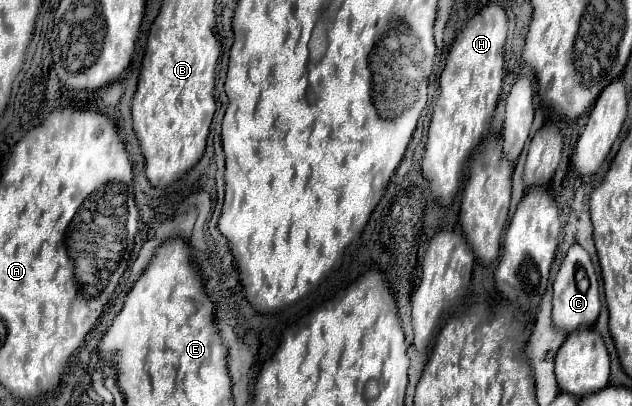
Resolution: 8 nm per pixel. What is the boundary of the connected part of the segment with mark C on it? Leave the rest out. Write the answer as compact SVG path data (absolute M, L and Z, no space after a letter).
M573 244L567 256L563 258L553 282L553 324L555 328L563 328L567 332L573 332L581 326L589 328L595 324L599 310L601 310L601 300L599 300L599 282L595 268L591 264L589 254L579 244Z

